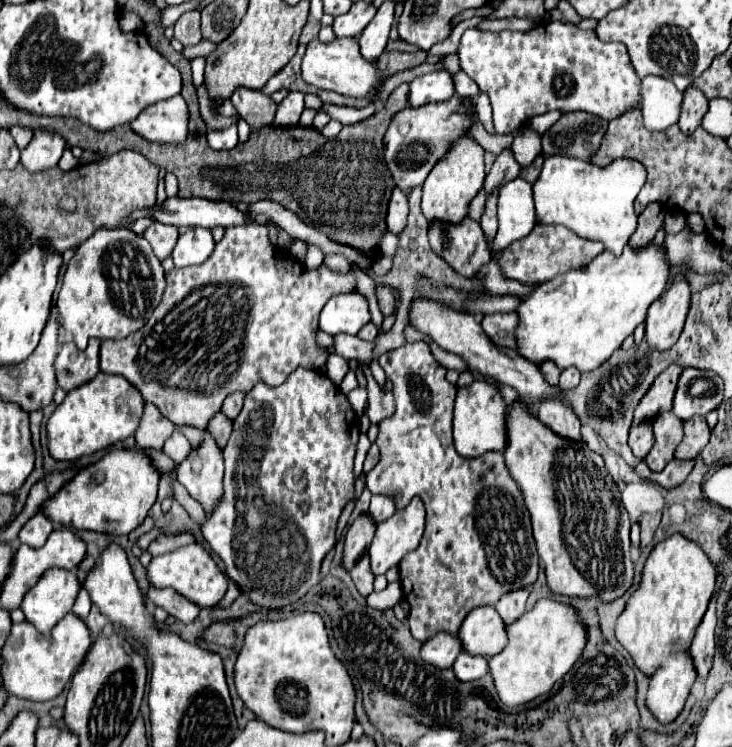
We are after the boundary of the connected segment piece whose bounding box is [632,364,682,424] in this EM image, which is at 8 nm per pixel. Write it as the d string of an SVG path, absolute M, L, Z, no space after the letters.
M672 364L662 374L656 376L656 380L648 388L646 396L642 396L642 400L638 402L638 408L634 410L632 424L652 420L654 416L658 416L658 412L666 412L672 408L672 398L674 398L674 390L676 390L680 372L682 372L682 366Z

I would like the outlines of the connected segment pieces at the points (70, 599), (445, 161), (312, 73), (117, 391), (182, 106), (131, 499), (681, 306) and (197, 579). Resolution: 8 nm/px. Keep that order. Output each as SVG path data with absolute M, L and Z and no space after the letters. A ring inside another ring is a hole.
M50 568L50 572L26 592L20 608L26 614L26 620L46 636L46 632L52 632L58 620L72 610L78 592L80 580L74 572Z
M460 136L442 160L432 168L426 182L422 184L422 212L426 220L446 220L446 222L460 222L468 214L468 202L478 194L484 184L484 150L482 146L470 136Z
M336 38L334 42L326 42L326 44L320 40L312 40L308 44L302 60L302 78L304 82L314 84L316 88L334 90L346 96L366 96L376 86L382 84L384 74L378 68L376 60L362 58L356 38Z
M100 372L94 380L74 388L48 420L48 448L56 460L74 462L96 450L108 448L132 436L142 420L142 394L122 376L106 376Z
M180 94L172 96L142 110L130 126L146 140L182 144L188 136L188 106Z
M112 450L66 482L42 504L40 514L46 514L46 518L66 528L128 534L148 516L148 510L156 500L158 480L160 474L140 450Z
M680 276L674 284L648 308L646 342L654 350L668 350L676 344L690 308L690 286Z
M192 542L188 546L182 546L174 552L162 554L162 556L156 556L148 566L148 580L156 588L166 588L166 586L174 588L176 592L180 592L184 598L198 604L200 608L216 606L222 600L222 596L226 594L224 574L216 566L212 554L198 542Z

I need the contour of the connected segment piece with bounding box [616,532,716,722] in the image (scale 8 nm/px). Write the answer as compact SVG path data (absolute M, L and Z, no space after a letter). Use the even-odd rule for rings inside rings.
M676 532L654 546L644 564L640 586L630 596L616 622L618 642L632 654L636 666L642 672L654 674L646 704L660 722L672 722L678 716L696 680L697 672L688 650L694 630L700 624L714 592L714 580L716 570L704 550L696 542ZM677 636L678 642L682 644L678 644Z

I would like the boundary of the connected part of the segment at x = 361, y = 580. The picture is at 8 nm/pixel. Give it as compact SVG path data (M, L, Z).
M364 554L356 564L354 568L350 570L350 576L358 588L358 592L362 596L368 596L372 592L372 582L374 582L374 574L370 572L370 556Z

